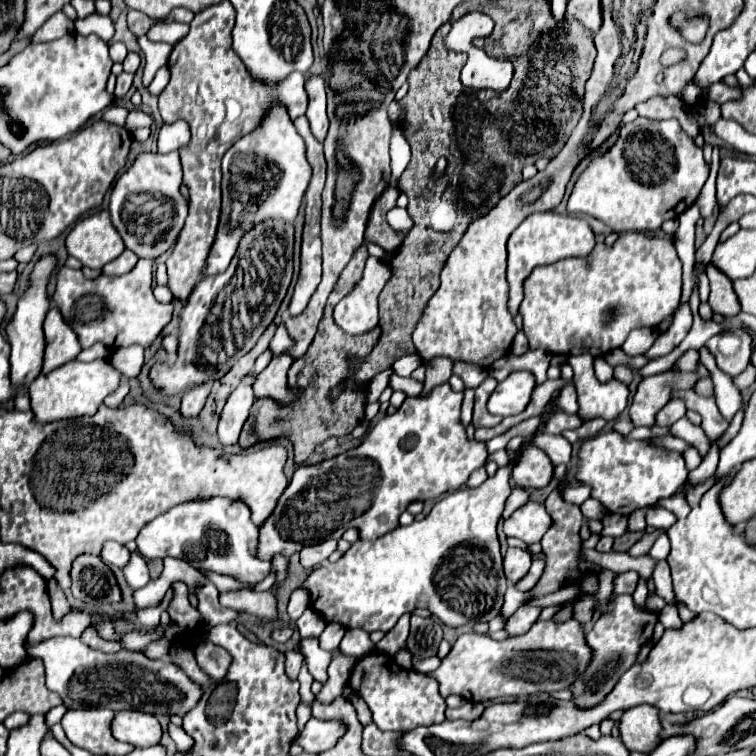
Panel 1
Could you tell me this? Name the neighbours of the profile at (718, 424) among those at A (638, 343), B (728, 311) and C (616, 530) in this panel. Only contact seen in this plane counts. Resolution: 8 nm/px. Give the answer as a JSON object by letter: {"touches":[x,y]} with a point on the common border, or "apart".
{"A":"apart","B":"apart","C":"apart"}

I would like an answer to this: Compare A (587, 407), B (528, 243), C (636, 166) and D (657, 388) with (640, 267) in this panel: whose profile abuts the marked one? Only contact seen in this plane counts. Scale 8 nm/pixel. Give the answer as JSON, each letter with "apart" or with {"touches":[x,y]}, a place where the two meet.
{"A":{"touches":[582,353]},"B":{"touches":[546,264]},"C":{"touches":[638,231]},"D":"apart"}

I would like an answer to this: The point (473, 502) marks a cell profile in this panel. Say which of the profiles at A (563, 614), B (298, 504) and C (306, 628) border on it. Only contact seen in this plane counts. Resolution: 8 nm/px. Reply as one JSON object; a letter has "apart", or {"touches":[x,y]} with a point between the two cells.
{"A":"apart","B":{"touches":[378,536]},"C":{"touches":[320,614]}}

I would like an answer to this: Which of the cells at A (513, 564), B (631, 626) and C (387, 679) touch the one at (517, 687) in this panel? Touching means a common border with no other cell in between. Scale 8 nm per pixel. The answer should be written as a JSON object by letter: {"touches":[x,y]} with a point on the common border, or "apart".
{"A":"apart","B":{"touches":[589,661]},"C":{"touches":[437,685]}}

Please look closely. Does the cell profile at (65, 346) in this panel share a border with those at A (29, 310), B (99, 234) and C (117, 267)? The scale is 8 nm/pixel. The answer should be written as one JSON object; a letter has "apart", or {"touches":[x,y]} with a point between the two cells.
{"A":{"touches":[43,338]},"B":"apart","C":"apart"}

